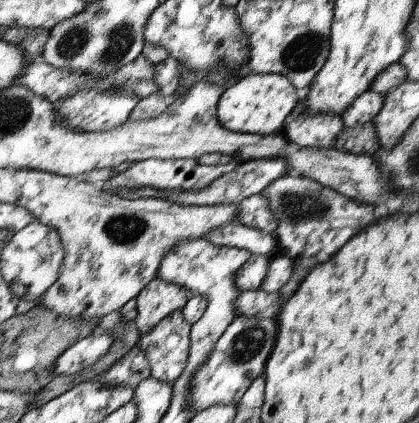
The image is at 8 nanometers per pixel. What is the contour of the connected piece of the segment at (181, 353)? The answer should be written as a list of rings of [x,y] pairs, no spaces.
[[[182,310],[173,311],[149,333],[139,337],[137,346],[143,349],[150,366],[150,376],[173,384],[185,370],[190,353],[190,332],[192,324],[185,320]]]

